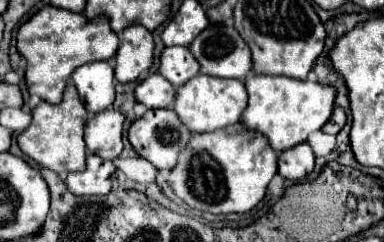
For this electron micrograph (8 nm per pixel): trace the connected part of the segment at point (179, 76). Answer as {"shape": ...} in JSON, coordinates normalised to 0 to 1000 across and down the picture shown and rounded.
{"shape":[[[430,194],[414,260],[414,302],[456,360],[477,351],[518,302],[518,260],[487,194]]]}

